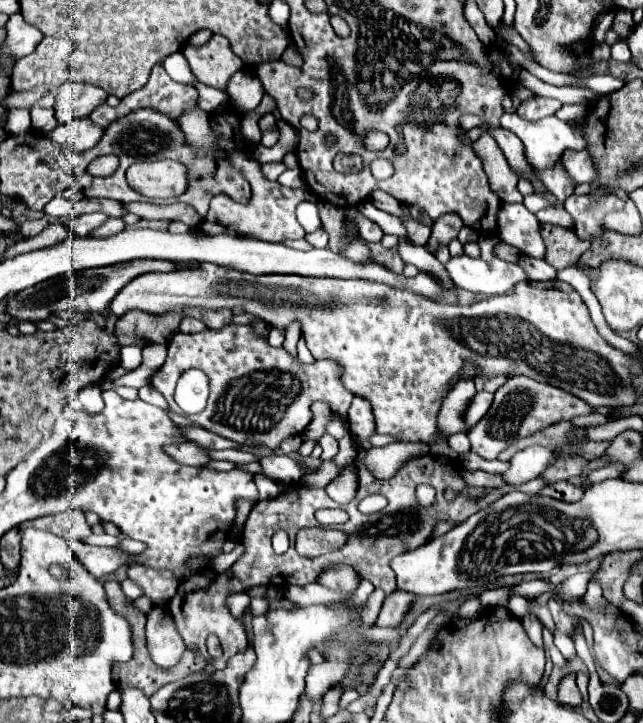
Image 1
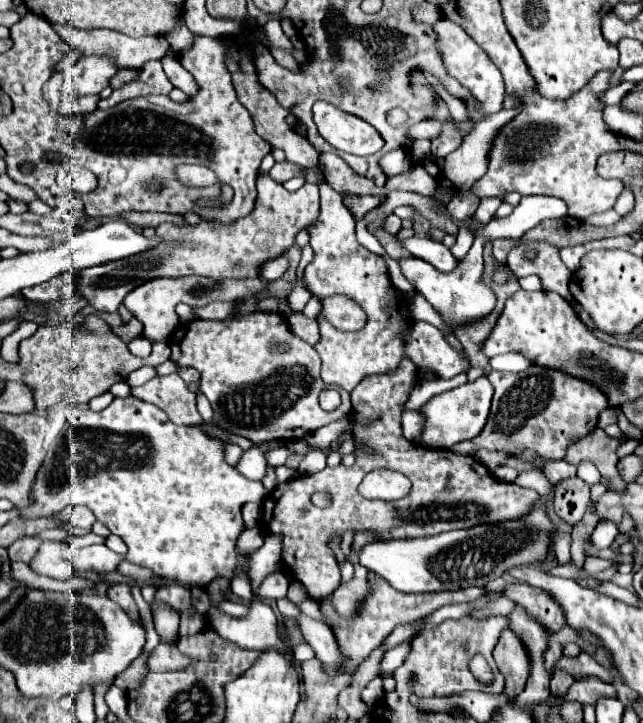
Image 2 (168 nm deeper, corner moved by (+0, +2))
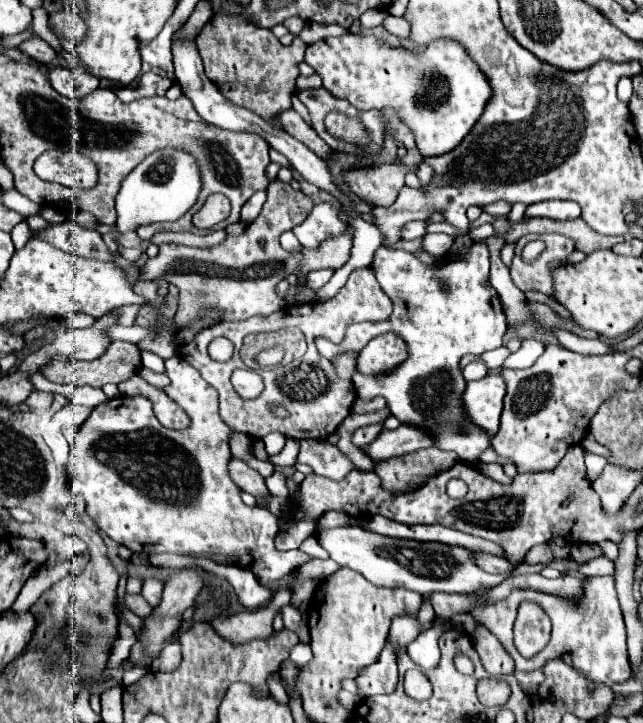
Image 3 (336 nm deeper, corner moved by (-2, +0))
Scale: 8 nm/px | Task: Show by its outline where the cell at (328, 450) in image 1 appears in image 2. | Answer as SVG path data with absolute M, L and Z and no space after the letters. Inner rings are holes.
M310 451L308 455L304 455L304 459L300 461L298 465L298 471L302 475L312 475L312 473L318 473L326 467L326 453L322 451Z

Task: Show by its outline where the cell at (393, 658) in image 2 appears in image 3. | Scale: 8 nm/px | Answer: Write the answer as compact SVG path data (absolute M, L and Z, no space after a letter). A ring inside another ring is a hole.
M440 623L432 625L428 631L420 633L410 645L408 645L408 657L422 669L432 669L438 665L440 649L438 649L438 637L442 633Z

